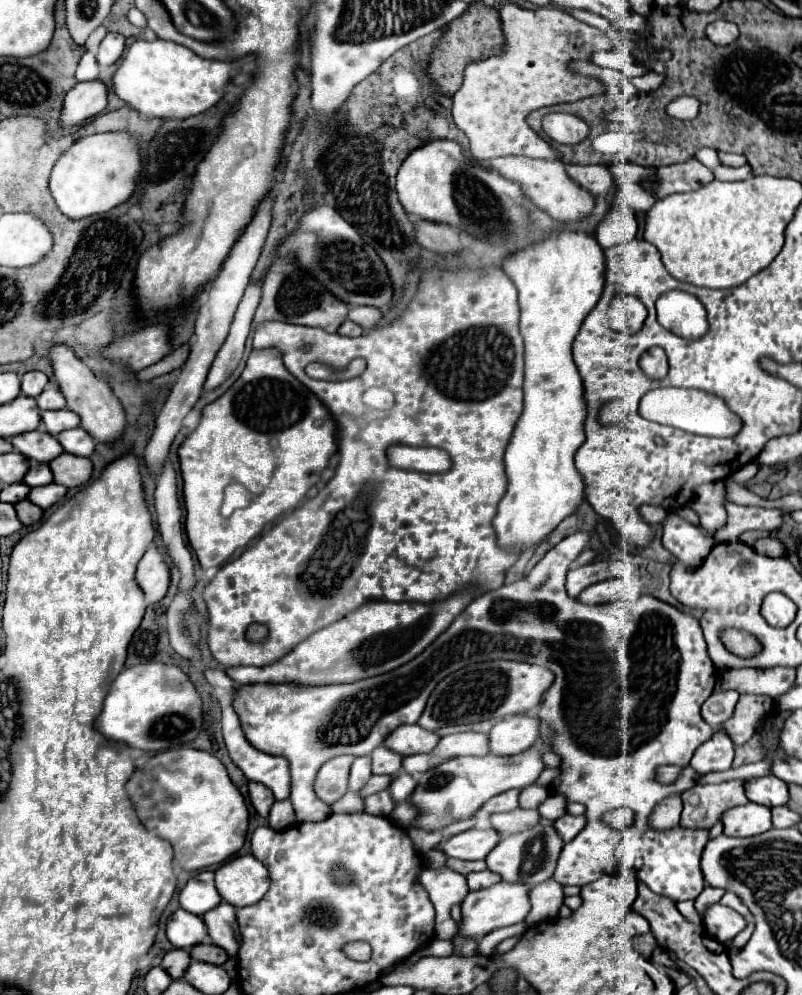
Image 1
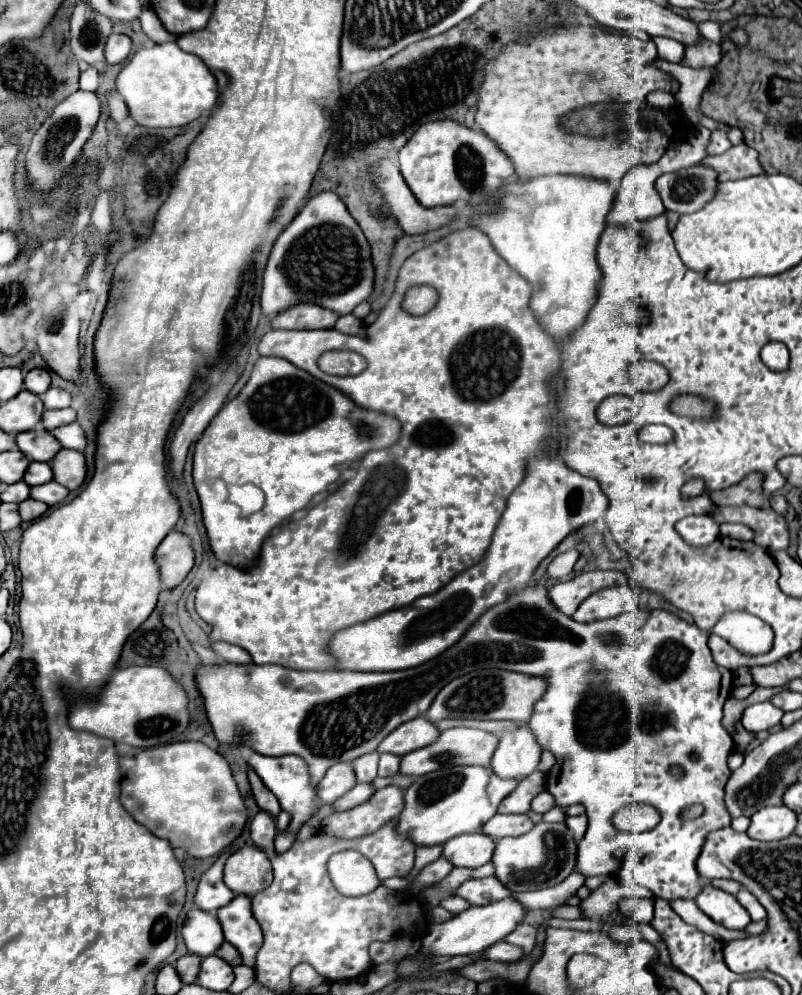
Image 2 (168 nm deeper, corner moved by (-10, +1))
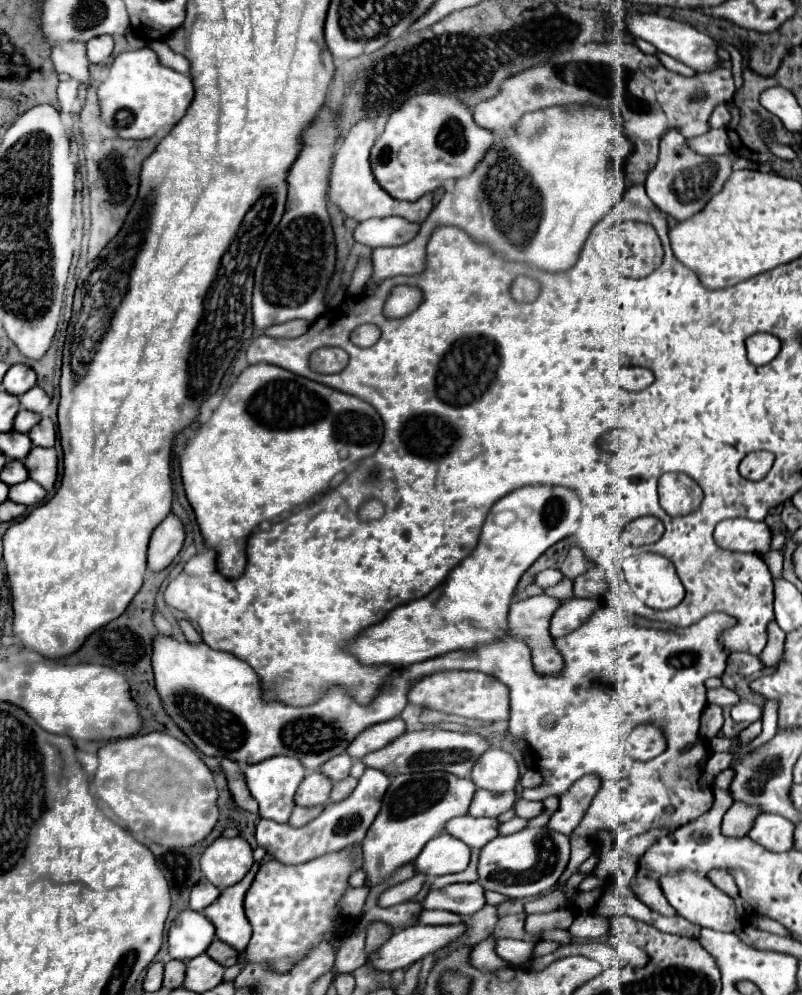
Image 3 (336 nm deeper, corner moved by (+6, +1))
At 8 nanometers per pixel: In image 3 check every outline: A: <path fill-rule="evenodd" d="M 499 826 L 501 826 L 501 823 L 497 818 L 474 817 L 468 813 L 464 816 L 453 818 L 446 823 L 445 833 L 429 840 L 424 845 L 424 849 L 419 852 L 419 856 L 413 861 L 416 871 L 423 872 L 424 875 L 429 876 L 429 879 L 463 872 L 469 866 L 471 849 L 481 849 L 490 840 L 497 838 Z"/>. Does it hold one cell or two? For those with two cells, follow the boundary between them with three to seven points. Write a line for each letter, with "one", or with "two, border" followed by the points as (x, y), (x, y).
A: two, border (445, 833), (461, 839), (471, 848)

